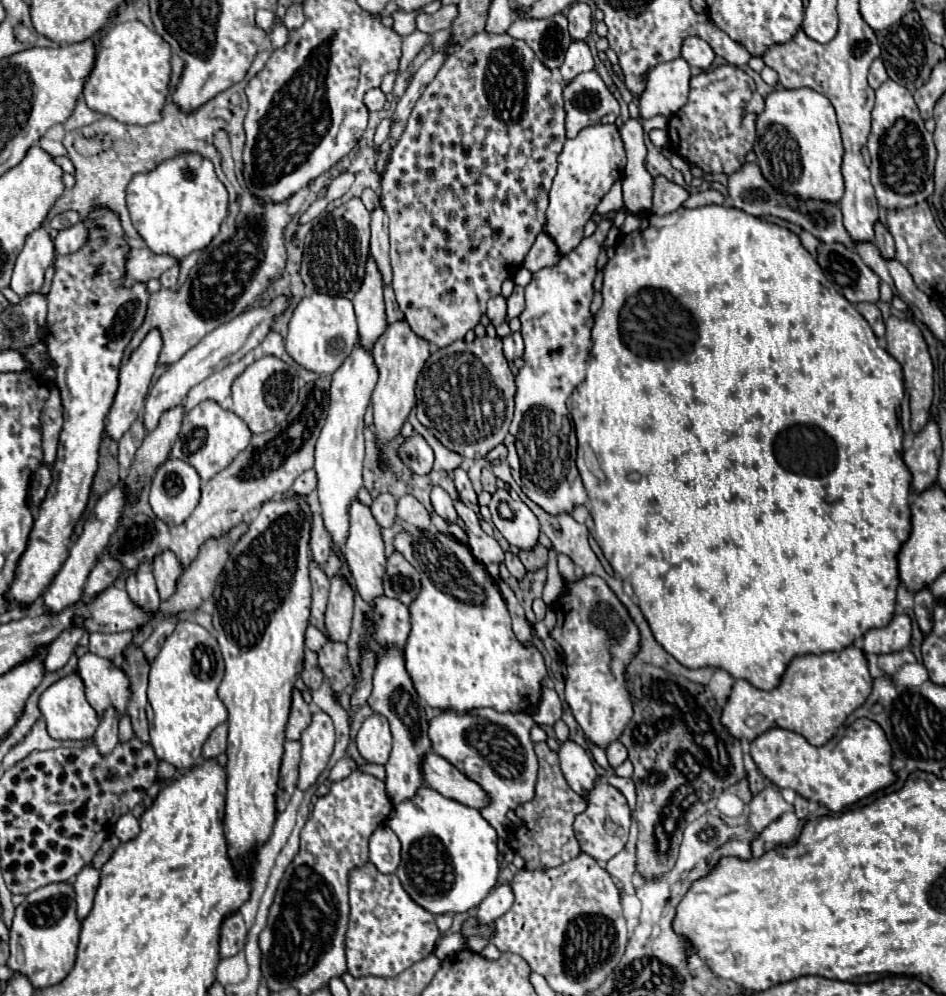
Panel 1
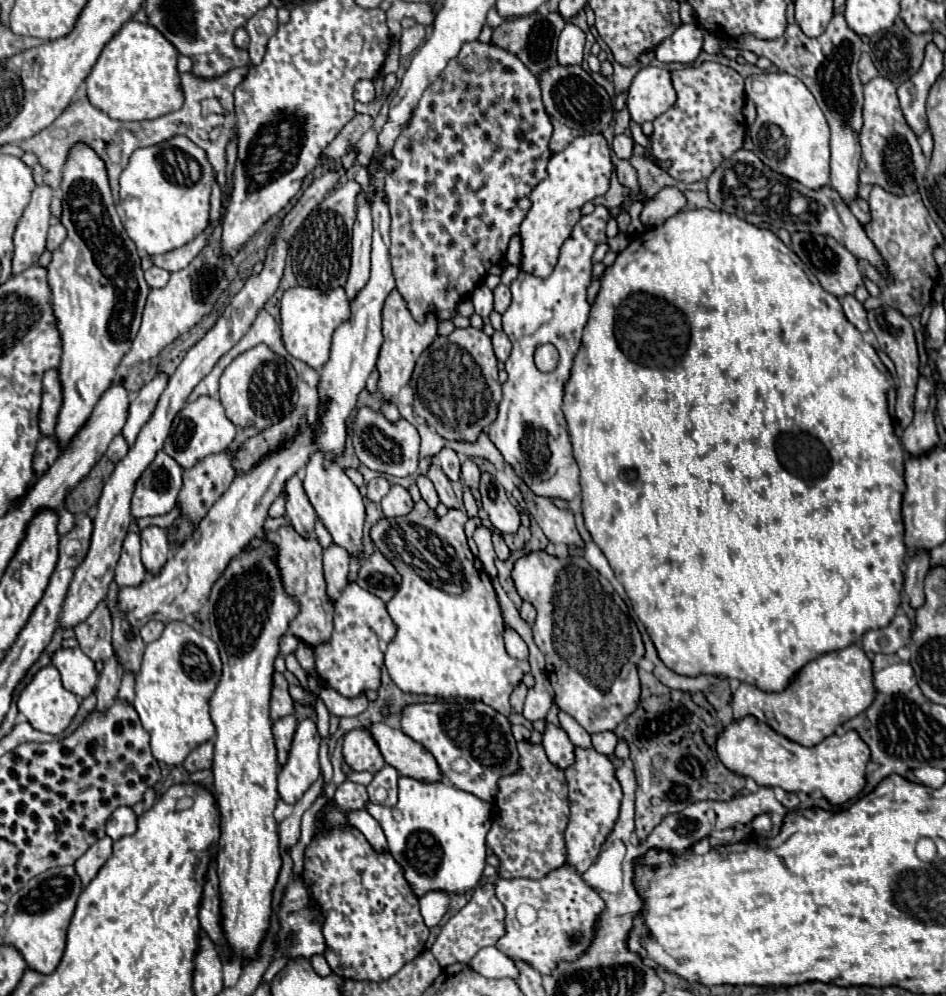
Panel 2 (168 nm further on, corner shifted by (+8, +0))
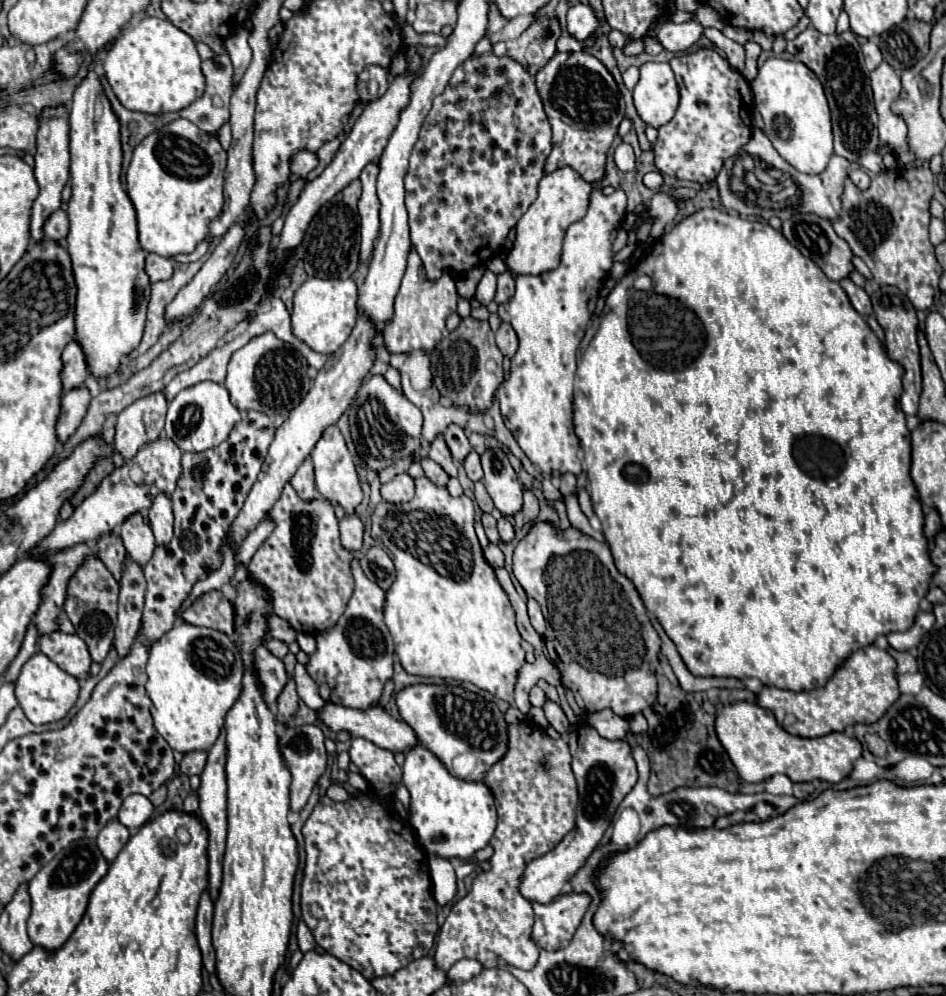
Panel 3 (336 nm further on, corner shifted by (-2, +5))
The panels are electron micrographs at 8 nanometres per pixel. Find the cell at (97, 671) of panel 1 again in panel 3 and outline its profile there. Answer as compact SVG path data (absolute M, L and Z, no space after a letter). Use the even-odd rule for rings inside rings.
M53 632L49 636L41 636L39 648L61 670L69 672L77 680L89 678L89 668L93 662L91 662L91 654L87 654L87 644L79 636Z

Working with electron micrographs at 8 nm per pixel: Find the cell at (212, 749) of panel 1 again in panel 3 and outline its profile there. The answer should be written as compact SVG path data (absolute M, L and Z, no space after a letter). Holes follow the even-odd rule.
M197 750L197 752L185 754L185 758L181 760L179 766L181 766L181 772L183 774L193 776L193 774L201 774L203 772L205 762L207 762L207 752L205 750Z

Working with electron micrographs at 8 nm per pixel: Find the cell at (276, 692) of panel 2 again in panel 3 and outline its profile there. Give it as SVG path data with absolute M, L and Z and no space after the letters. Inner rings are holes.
M259 646L255 650L255 664L253 664L261 688L263 688L263 698L269 706L271 712L275 712L275 702L279 698L279 694L283 692L283 686L287 686L289 682L289 674L285 670L283 660L279 660L277 656L273 656L265 646Z

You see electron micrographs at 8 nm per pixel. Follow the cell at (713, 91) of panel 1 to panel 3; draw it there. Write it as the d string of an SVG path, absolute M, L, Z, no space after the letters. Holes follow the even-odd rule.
M715 50L675 56L671 62L679 84L681 102L675 116L659 128L655 166L659 172L689 182L713 182L723 162L737 154L751 138L753 94L749 82ZM691 154L691 158L687 158Z

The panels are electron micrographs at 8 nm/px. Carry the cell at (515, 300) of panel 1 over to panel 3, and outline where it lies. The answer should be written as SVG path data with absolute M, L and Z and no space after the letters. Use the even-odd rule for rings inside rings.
M503 272L497 276L497 296L495 302L497 304L505 304L513 298L515 294L515 278L511 276L511 272Z

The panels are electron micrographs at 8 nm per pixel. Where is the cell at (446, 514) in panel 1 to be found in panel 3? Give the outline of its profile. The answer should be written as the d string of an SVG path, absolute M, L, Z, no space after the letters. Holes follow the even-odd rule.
M423 458L423 460L421 460L421 466L423 466L423 470L425 470L425 476L427 476L431 482L435 482L435 486L447 486L449 476L443 472L443 468L441 468L439 464L435 464L431 458Z

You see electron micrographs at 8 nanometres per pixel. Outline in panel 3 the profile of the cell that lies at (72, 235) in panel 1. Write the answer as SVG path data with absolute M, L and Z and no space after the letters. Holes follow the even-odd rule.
M57 210L51 214L51 218L45 222L45 238L59 242L69 234L69 218L63 210Z

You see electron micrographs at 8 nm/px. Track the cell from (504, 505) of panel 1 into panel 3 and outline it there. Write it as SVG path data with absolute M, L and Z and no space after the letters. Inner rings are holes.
M501 448L485 450L485 454L481 456L481 464L485 470L483 484L495 508L503 516L515 516L523 508L523 492L505 452Z

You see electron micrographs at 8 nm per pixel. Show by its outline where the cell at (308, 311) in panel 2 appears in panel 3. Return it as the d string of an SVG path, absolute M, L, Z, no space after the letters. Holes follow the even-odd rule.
M307 278L299 290L295 292L293 300L293 312L291 312L291 324L293 334L303 340L311 350L319 354L333 354L343 346L343 342L349 338L355 320L357 320L357 286L349 280L321 280L321 278Z

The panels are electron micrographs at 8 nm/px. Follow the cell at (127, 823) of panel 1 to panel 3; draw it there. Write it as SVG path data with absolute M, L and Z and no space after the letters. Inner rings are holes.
M131 794L123 800L123 806L117 818L125 828L135 832L151 818L151 814L153 814L153 804L149 802L149 798L141 794Z

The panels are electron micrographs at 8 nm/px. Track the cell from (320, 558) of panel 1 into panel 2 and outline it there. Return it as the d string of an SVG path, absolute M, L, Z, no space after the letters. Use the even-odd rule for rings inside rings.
M293 475L287 485L285 485L285 509L287 509L287 517L291 521L291 525L295 527L295 531L299 535L311 535L313 533L313 523L315 523L315 511L313 505L309 503L305 489L303 489L303 481Z

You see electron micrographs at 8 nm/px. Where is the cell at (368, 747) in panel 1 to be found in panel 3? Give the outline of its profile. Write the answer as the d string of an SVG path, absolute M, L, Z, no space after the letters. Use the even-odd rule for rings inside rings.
M353 738L349 756L351 762L359 766L361 776L371 784L373 792L371 796L351 796L347 802L323 798L313 808L303 826L307 862L301 888L301 910L305 924L327 954L349 964L367 980L373 980L377 976L395 974L409 962L429 954L439 930L437 904L433 900L429 862L417 848L411 824L407 820L401 822L385 806L389 796L395 792L395 784L401 782L401 768L393 754L365 738Z

